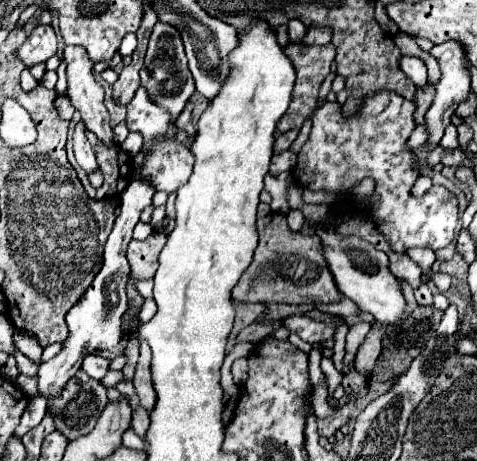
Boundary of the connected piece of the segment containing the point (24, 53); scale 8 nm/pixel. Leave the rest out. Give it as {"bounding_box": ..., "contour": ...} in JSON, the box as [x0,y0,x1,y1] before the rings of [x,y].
{"bounding_box":[17,24,57,68],"contour":[[[45,24],[35,26],[35,30],[31,32],[31,36],[17,50],[19,58],[23,60],[23,64],[27,68],[33,66],[33,64],[45,62],[47,58],[55,56],[55,52],[57,52],[57,36],[55,36],[55,30],[53,30],[53,26],[45,26]]]}

